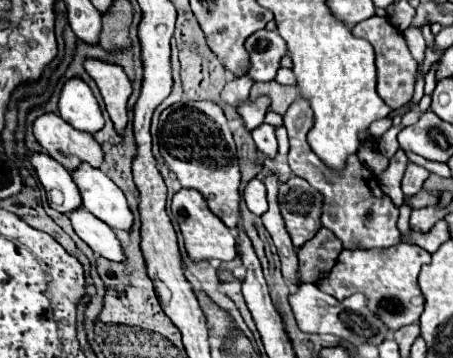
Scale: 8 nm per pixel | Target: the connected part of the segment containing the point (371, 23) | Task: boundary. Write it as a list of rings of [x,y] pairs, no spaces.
[[[370,17],[352,27],[352,33],[360,39],[366,39],[376,53],[376,69],[378,69],[378,95],[390,109],[400,109],[414,95],[414,77],[418,71],[418,63],[412,59],[402,33],[386,19],[386,17]]]

